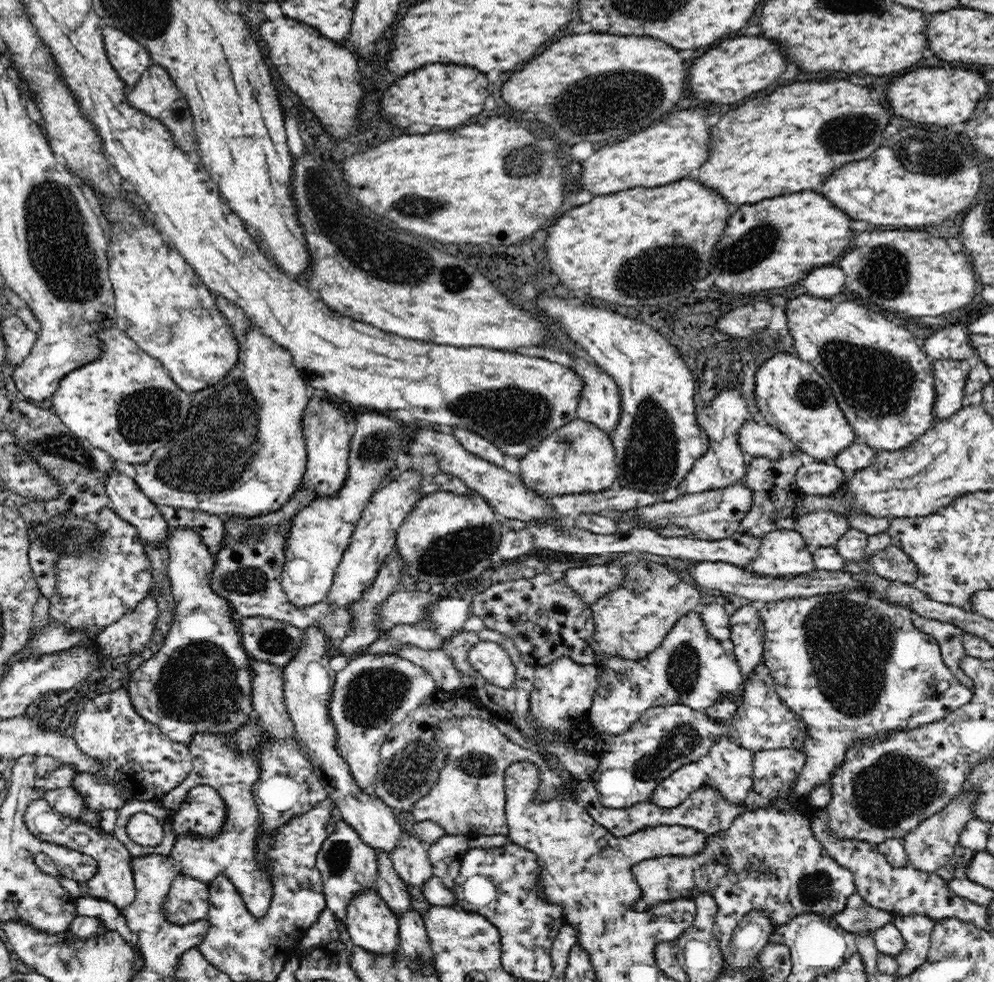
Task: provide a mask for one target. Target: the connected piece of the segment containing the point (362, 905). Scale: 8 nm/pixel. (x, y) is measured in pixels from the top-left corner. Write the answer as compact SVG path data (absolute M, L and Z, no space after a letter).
M374 888L361 889L352 896L346 908L344 924L352 942L360 948L366 948L368 952L392 953L400 947L398 916L388 908Z

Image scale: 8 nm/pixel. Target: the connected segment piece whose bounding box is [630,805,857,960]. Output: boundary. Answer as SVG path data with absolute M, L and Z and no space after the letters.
M802 805L740 813L730 828L708 836L708 844L700 854L643 860L630 871L643 891L632 908L642 914L658 901L686 896L695 900L698 894L710 892L718 905L713 936L719 940L723 960L738 922L750 910L767 912L776 930L802 912L830 917L839 914L847 907L847 898L857 892L852 871L840 866L815 839Z

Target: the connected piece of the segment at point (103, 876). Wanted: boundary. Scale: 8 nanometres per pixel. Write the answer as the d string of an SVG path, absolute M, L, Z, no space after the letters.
M44 798L34 800L28 804L24 814L24 820L29 831L37 839L68 847L82 854L92 856L97 862L97 871L90 880L77 881L61 875L53 860L50 856L44 854L44 852L38 852L32 856L34 864L38 866L38 869L52 877L57 877L60 885L71 894L73 899L77 897L104 899L111 901L112 904L116 905L116 908L120 909L126 908L126 906L134 902L136 887L131 867L133 856L113 833L100 831L96 827L90 827L76 819L62 816L62 814L56 812L54 808L49 806L48 801L44 800Z

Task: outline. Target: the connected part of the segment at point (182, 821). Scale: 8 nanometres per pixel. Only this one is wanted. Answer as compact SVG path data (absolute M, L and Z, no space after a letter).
M207 785L189 790L184 802L174 810L168 826L174 834L197 835L197 838L215 838L223 832L227 804L220 794Z

